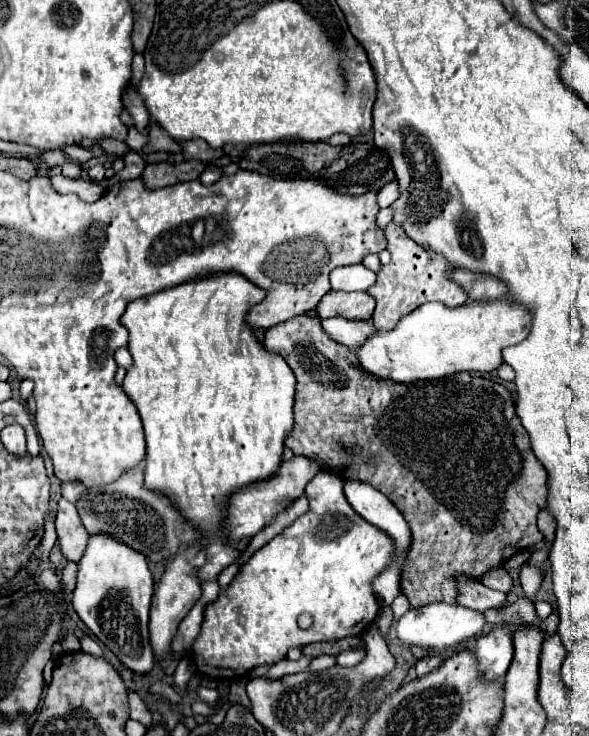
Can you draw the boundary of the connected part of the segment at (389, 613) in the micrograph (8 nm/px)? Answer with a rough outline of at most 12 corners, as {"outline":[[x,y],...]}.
{"outline":[[383,606],[377,626],[386,636],[393,622],[390,606]]}

